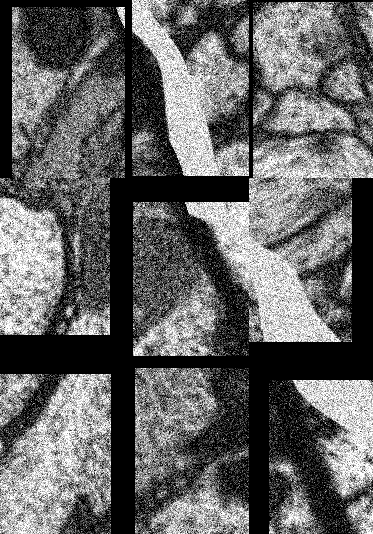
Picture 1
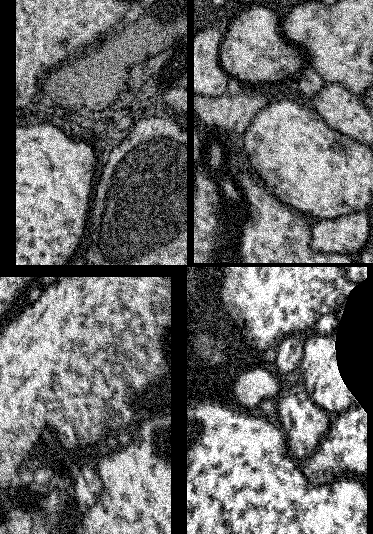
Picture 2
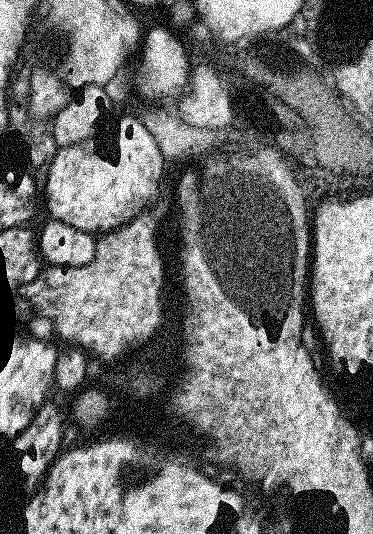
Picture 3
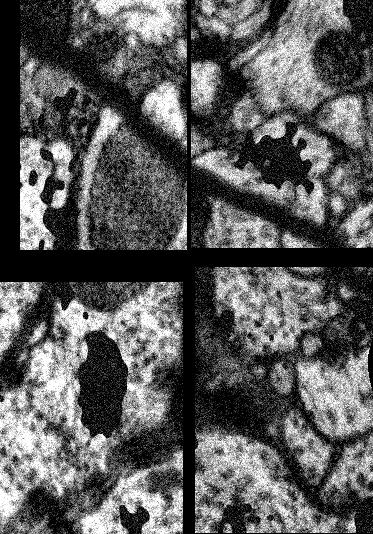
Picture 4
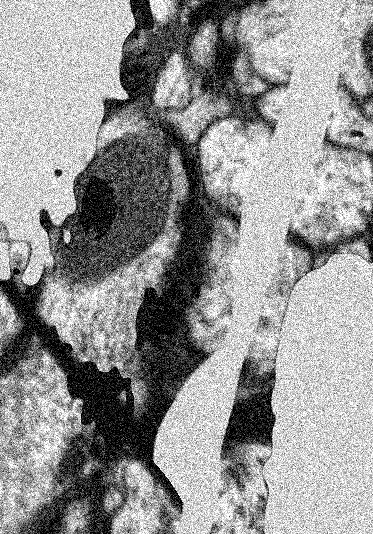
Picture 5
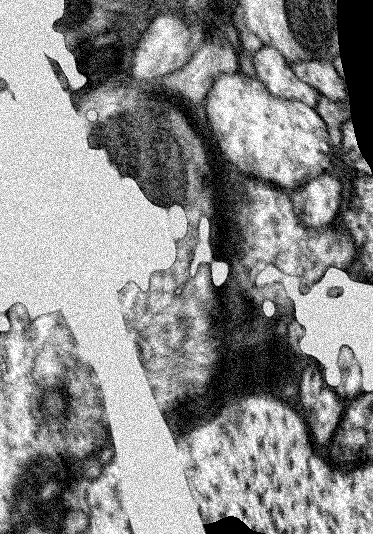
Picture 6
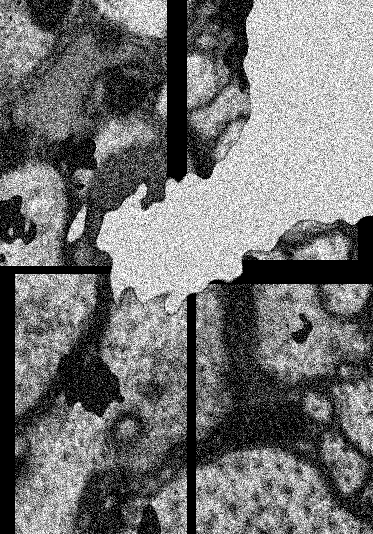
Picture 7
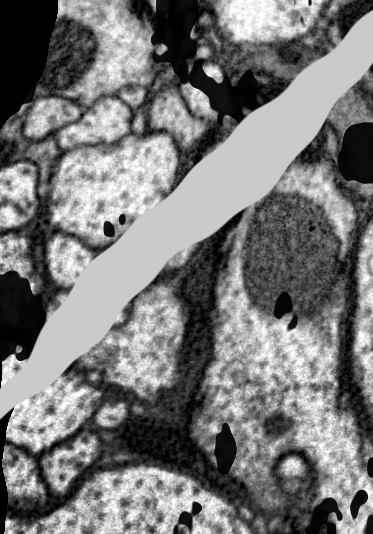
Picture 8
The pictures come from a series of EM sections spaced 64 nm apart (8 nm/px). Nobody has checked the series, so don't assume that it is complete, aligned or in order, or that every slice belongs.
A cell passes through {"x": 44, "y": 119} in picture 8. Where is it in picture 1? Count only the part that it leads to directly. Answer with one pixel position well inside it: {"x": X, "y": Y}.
{"x": 344, "y": 85}

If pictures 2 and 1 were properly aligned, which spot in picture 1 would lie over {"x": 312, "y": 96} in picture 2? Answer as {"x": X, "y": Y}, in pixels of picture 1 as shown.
{"x": 262, "y": 122}

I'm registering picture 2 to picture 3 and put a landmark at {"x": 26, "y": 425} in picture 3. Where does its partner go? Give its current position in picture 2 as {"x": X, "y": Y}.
{"x": 317, "y": 401}

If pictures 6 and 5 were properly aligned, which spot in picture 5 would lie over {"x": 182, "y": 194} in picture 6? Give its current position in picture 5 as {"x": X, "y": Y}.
{"x": 161, "y": 223}

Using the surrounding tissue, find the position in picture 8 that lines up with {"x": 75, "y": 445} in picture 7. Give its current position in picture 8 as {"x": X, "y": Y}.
{"x": 348, "y": 488}

